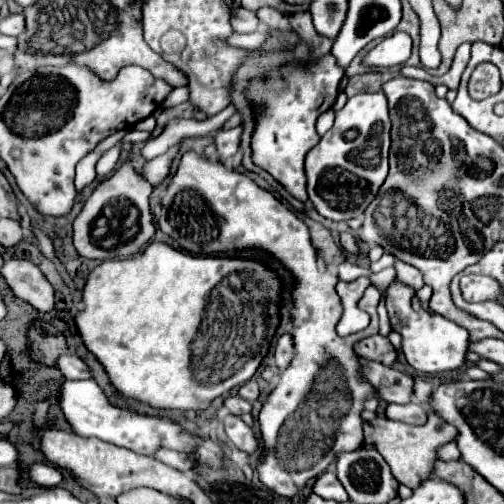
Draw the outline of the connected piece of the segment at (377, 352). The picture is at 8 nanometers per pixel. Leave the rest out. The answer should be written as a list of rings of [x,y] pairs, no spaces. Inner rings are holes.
[[[380,334],[368,336],[360,340],[354,348],[356,348],[356,354],[364,360],[374,360],[384,366],[392,366],[396,362],[396,350],[386,336],[380,336]]]

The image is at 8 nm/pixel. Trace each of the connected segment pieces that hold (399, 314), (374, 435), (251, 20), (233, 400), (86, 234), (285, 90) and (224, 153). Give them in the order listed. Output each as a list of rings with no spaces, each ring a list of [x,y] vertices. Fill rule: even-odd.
[[[396,278],[390,282],[390,288],[386,292],[388,292],[386,308],[390,314],[390,324],[402,336],[404,356],[414,370],[434,374],[434,372],[458,370],[466,364],[466,352],[468,352],[466,328],[446,320],[444,316],[436,316],[434,312],[428,312],[428,310],[414,312],[412,302],[410,302],[414,296],[414,290],[410,286],[398,282]]]
[[[428,412],[428,422],[422,426],[410,426],[386,420],[382,416],[364,424],[364,448],[380,450],[384,460],[390,464],[396,480],[410,488],[418,488],[418,484],[432,478],[434,462],[438,460],[438,448],[442,448],[442,444],[454,442],[456,436],[458,430],[452,424],[446,424],[446,420],[442,420],[440,416],[434,416],[434,412]]]
[[[236,8],[232,12],[232,28],[238,34],[246,34],[246,32],[254,32],[258,28],[258,18],[254,12],[246,10],[246,8]]]
[[[228,396],[226,402],[224,402],[224,406],[230,410],[230,414],[236,414],[236,416],[252,410],[252,404],[246,402],[246,400],[242,400],[240,396]]]
[[[122,158],[114,174],[94,188],[92,196],[86,200],[82,212],[74,220],[74,246],[78,254],[90,260],[120,260],[134,252],[140,252],[142,244],[148,244],[148,240],[156,232],[148,204],[150,194],[152,194],[152,184],[136,168],[130,166],[130,158]]]
[[[328,54],[322,60],[308,64],[306,68],[298,66],[282,70],[282,78],[266,78],[266,82],[256,82],[248,90],[258,120],[256,132],[252,136],[252,158],[258,166],[270,172],[274,180],[280,182],[296,200],[308,200],[304,158],[308,150],[320,140],[316,132],[316,120],[322,112],[332,108],[338,96],[338,82],[342,76],[344,70],[338,68],[334,56]]]
[[[242,126],[220,130],[216,134],[216,146],[218,146],[218,160],[226,162],[230,156],[234,156],[240,150],[240,134]]]

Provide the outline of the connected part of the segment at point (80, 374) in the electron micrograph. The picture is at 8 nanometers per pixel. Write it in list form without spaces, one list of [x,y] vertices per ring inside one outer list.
[[[64,354],[58,358],[58,370],[68,378],[68,380],[84,380],[84,378],[90,378],[90,370],[88,370],[88,364],[74,356],[74,354]]]

